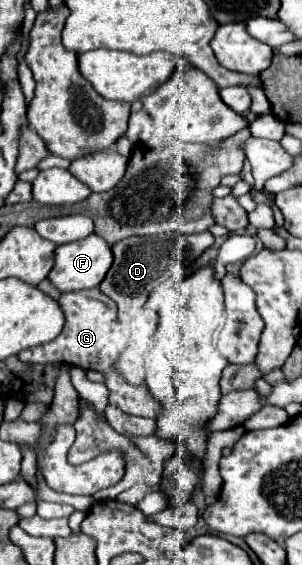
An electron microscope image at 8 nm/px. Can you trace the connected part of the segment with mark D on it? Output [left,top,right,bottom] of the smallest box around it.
[100,233,214,321]

